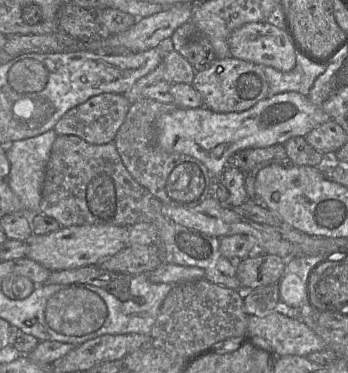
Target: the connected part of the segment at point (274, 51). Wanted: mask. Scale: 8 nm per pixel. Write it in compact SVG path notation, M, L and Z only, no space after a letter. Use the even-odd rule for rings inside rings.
M267 21L248 23L236 29L228 40L230 55L260 66L289 72L296 65L296 46L284 29Z

